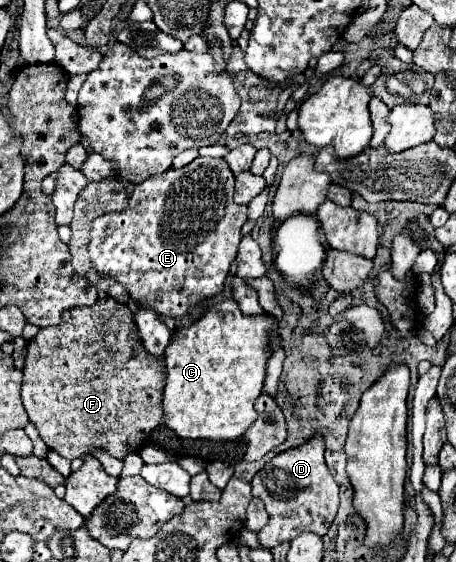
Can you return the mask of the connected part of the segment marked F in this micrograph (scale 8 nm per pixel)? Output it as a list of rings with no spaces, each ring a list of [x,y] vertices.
[[[108,297],[96,301],[92,307],[66,311],[60,325],[40,329],[40,333],[28,343],[22,403],[42,441],[68,461],[84,457],[90,447],[106,449],[112,457],[122,459],[126,453],[138,453],[150,439],[152,429],[162,423],[164,379],[164,359],[150,357],[144,351],[128,305],[116,303],[112,297]]]

